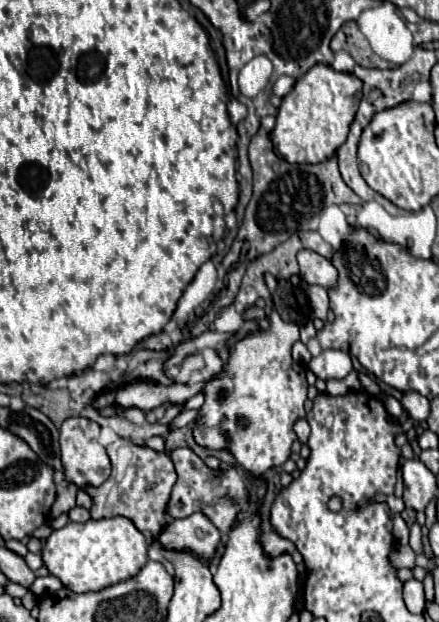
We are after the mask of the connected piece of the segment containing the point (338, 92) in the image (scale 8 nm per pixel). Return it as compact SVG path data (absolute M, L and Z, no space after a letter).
M317 63L283 97L277 123L271 131L275 151L289 163L321 163L345 143L349 125L361 101L361 81L351 73L339 73Z

